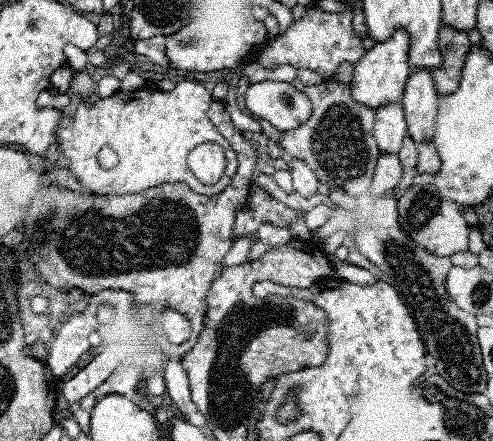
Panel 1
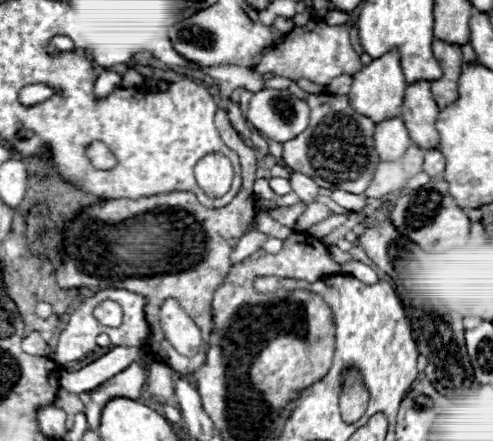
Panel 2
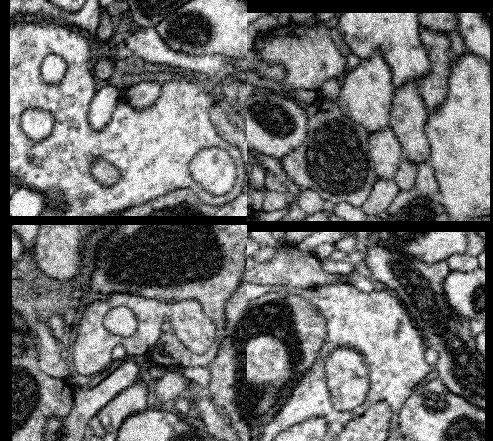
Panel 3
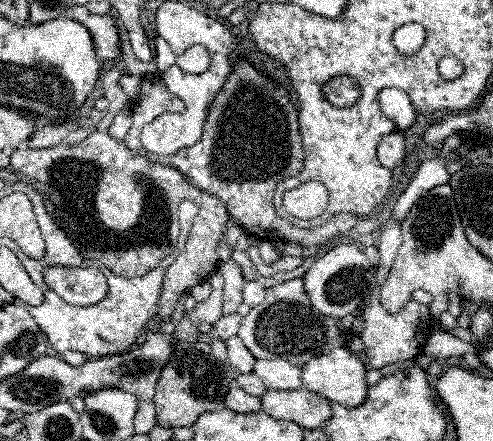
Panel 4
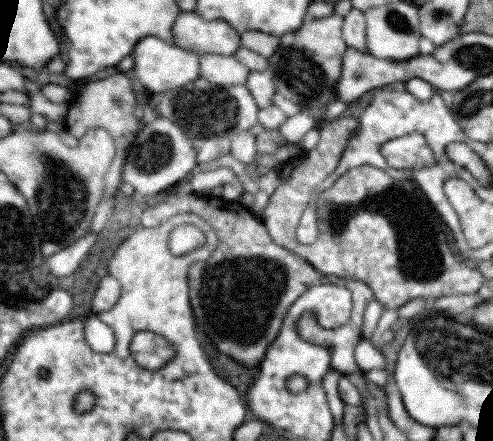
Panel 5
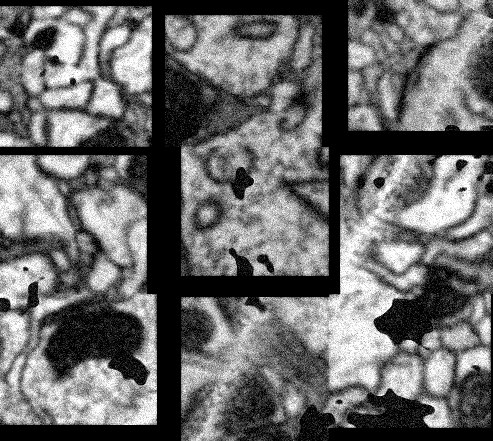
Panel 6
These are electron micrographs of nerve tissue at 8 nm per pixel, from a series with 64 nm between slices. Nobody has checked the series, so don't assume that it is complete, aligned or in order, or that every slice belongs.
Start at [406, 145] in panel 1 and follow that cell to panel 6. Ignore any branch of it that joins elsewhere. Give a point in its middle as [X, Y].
[430, 339]

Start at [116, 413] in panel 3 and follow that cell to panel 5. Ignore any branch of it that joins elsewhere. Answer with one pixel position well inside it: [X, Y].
[415, 431]

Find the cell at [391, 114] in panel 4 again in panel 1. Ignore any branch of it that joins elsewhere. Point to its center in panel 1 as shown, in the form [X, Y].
[109, 85]

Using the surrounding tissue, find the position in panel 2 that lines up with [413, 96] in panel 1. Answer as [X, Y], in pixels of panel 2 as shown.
[413, 101]

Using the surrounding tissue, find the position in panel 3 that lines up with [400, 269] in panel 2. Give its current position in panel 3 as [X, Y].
[399, 273]

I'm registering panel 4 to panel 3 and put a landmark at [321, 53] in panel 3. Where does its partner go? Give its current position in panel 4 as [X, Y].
[395, 349]

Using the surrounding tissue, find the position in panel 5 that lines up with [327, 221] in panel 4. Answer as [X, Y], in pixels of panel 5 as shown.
[166, 219]

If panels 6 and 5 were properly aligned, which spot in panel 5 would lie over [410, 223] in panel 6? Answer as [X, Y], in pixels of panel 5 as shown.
[405, 363]

